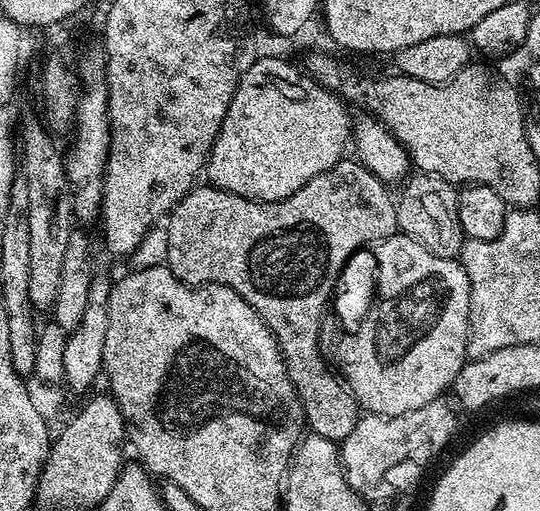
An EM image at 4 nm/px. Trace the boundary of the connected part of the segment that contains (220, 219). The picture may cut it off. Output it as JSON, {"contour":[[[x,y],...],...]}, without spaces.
{"contour":[[[343,160],[328,168],[328,172],[320,172],[320,176],[308,180],[300,192],[292,192],[292,196],[279,202],[254,202],[209,184],[195,185],[174,205],[168,215],[170,223],[164,226],[168,232],[165,265],[187,286],[227,286],[256,308],[282,350],[286,371],[306,413],[309,433],[339,444],[356,428],[360,407],[349,386],[324,357],[320,345],[324,334],[322,313],[327,313],[345,262],[358,250],[377,244],[383,238],[393,238],[398,230],[396,198],[386,190],[389,190],[387,185],[361,162]]]}

